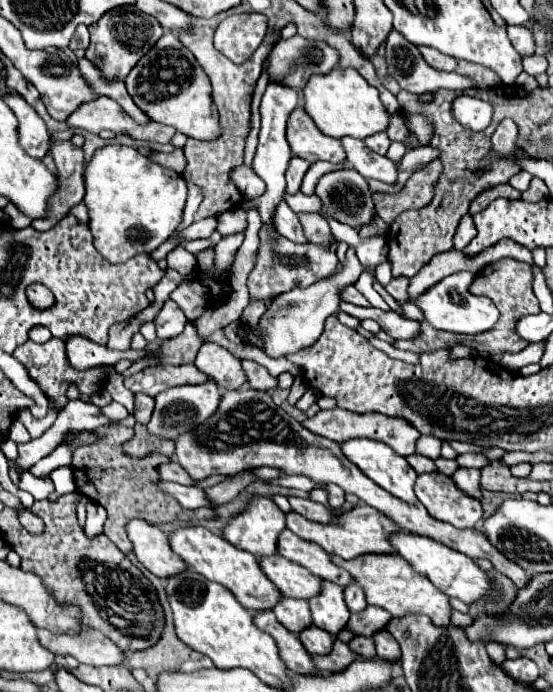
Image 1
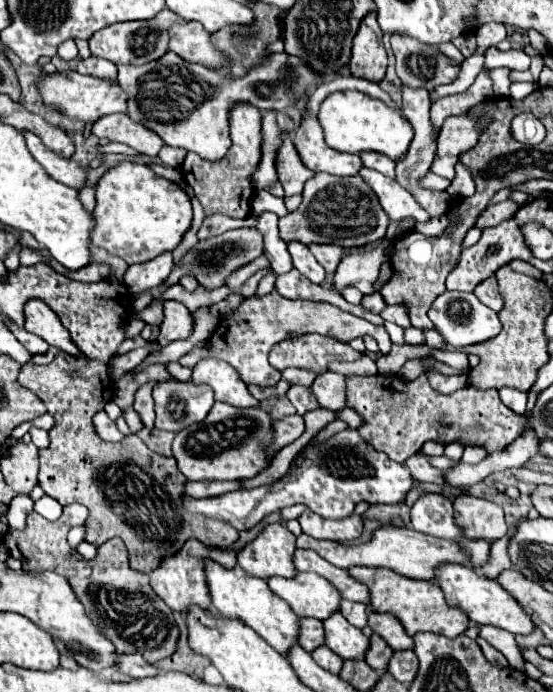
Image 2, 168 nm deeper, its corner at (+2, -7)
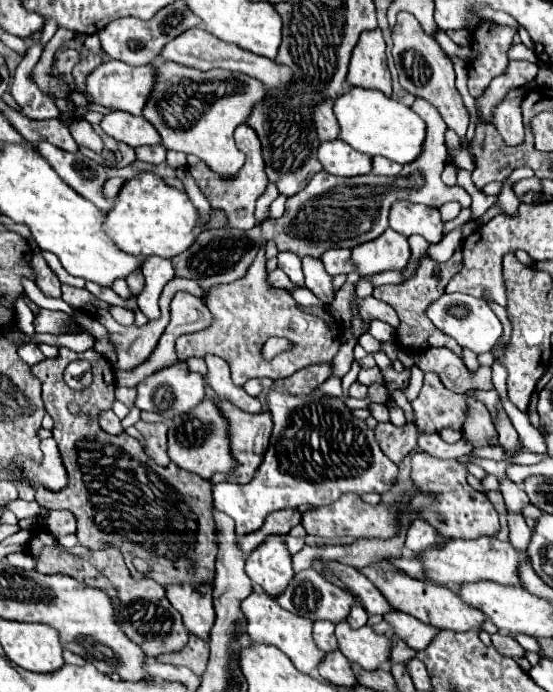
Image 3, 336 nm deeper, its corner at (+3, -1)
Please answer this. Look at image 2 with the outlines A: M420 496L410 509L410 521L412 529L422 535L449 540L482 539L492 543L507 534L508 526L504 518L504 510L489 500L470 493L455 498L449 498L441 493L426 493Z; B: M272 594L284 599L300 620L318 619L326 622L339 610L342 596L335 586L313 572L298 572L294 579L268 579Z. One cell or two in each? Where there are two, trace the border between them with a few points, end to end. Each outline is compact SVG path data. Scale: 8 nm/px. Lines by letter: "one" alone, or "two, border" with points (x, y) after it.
A: two, border (452, 498), (454, 522), (463, 537)
B: one

